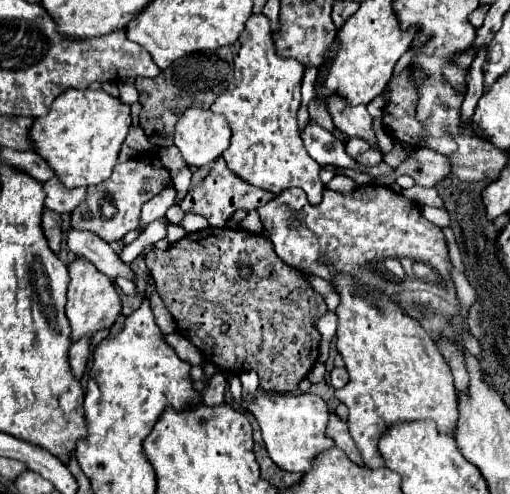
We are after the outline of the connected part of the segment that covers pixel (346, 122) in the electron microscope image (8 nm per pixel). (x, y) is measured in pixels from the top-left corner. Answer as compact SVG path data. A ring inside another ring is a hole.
M333 98L333 102L329 102L329 106L325 106L325 108L331 114L335 128L345 132L349 138L359 136L359 138L367 140L371 144L371 148L377 148L375 134L371 130L373 118L369 116L365 106L345 106L345 102L341 102L341 98Z

